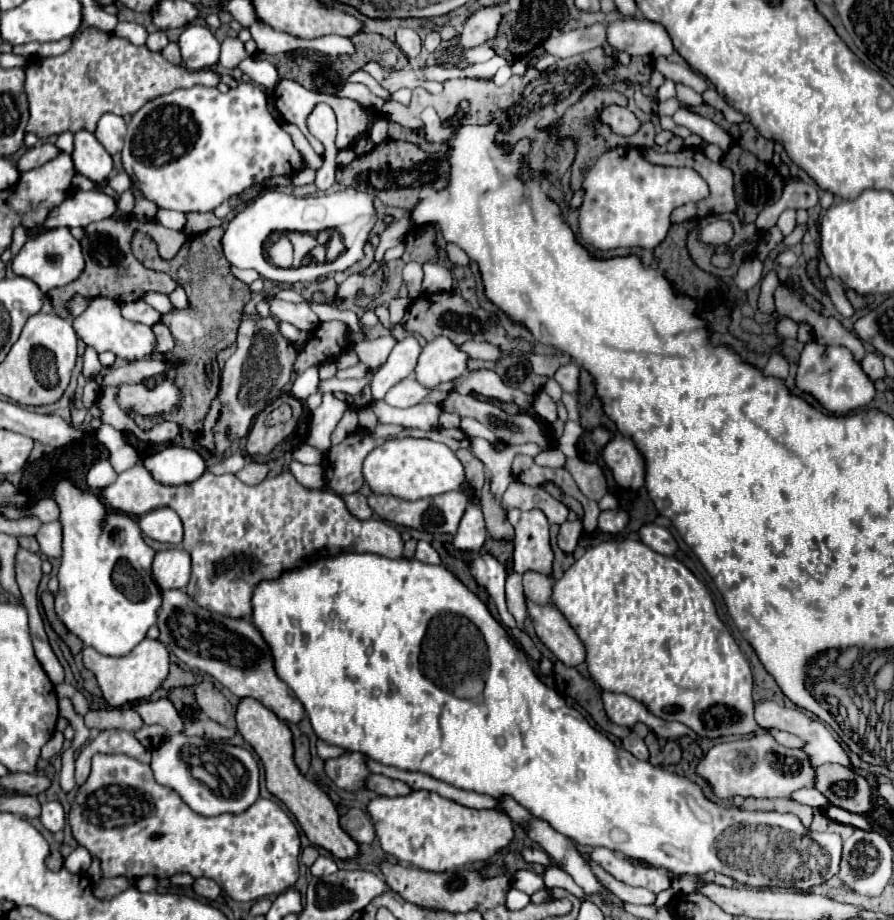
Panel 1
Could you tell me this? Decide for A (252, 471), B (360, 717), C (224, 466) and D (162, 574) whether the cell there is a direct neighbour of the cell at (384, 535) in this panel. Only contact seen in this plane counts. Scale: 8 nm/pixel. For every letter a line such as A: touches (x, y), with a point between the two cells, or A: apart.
A: touches (250, 484)
B: touches (304, 561)
C: touches (220, 473)
D: touches (190, 564)

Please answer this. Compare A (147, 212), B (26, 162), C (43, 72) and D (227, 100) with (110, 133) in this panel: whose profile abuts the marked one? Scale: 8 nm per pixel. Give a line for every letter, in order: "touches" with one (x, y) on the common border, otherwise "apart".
A: apart
B: apart
C: touches (104, 114)
D: touches (123, 138)

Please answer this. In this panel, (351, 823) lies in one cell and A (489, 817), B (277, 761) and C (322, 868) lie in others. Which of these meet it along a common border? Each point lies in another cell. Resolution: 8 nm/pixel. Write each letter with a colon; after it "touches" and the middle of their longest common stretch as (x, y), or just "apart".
A: touches (372, 823)
B: touches (347, 832)
C: apart

